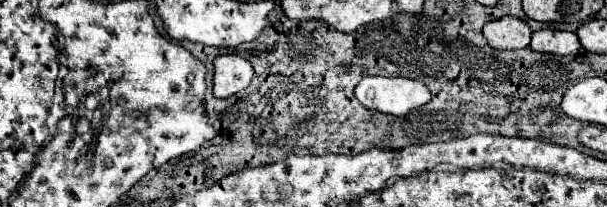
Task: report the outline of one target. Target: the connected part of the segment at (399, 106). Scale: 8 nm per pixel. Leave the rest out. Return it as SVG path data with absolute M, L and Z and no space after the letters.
M365 76L355 88L355 98L369 110L405 116L431 100L429 88L419 80Z

